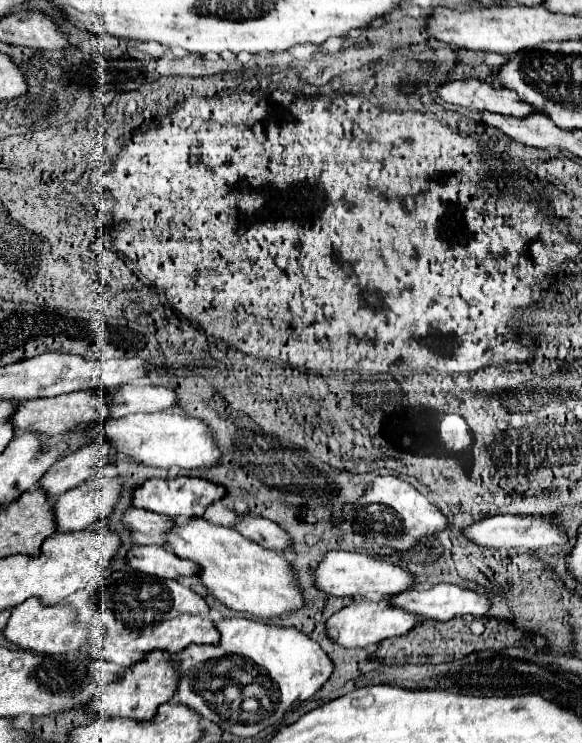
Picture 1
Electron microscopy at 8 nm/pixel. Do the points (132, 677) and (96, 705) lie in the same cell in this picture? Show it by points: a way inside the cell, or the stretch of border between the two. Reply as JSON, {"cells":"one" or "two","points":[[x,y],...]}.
{"cells":"one","points":[[101,705]]}

